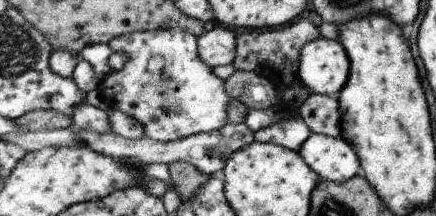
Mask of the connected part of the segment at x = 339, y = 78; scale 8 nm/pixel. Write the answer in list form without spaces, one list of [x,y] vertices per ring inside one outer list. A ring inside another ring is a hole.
[[[319,37],[301,51],[300,76],[310,93],[332,95],[347,85],[351,61],[339,41]]]

